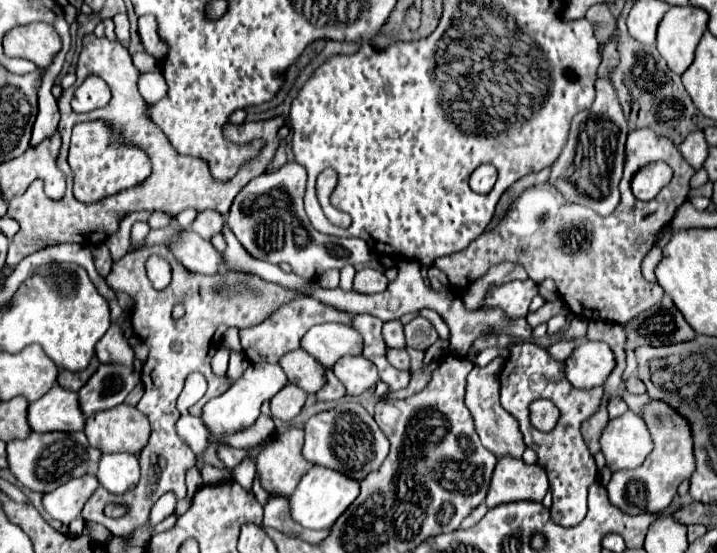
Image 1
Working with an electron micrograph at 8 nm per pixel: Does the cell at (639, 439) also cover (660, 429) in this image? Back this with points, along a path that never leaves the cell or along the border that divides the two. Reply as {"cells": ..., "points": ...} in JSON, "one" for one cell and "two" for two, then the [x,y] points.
{"cells":"two","points":[[613,472],[640,467],[654,449],[649,428],[642,416]]}

